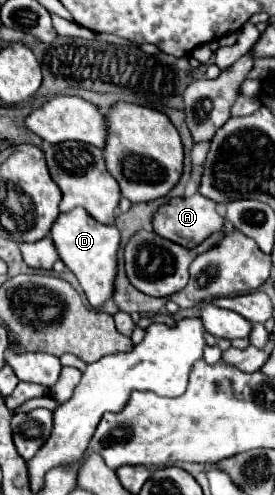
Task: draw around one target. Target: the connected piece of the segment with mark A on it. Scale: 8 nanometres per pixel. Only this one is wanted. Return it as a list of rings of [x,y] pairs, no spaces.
[[[194,193],[192,197],[176,197],[176,199],[170,199],[168,203],[164,203],[154,213],[152,227],[160,237],[170,239],[172,243],[178,243],[186,249],[192,249],[198,243],[202,243],[206,237],[210,237],[212,233],[218,233],[224,227],[224,219],[218,215],[214,201],[202,197],[200,193]]]

